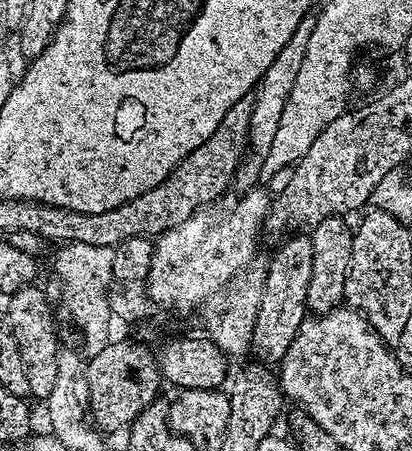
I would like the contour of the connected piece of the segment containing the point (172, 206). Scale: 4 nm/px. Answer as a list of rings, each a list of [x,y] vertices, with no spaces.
[[[241,98],[225,113],[220,125],[210,135],[209,140],[183,158],[173,173],[146,193],[131,199],[117,209],[105,213],[85,214],[66,210],[64,207],[49,206],[46,203],[30,203],[19,200],[17,211],[17,231],[35,232],[45,241],[58,243],[79,243],[98,245],[102,248],[117,247],[129,237],[158,238],[165,232],[183,225],[189,217],[199,210],[210,206],[227,189],[234,180],[235,171],[242,162],[246,152],[249,118],[252,117],[254,98]]]

